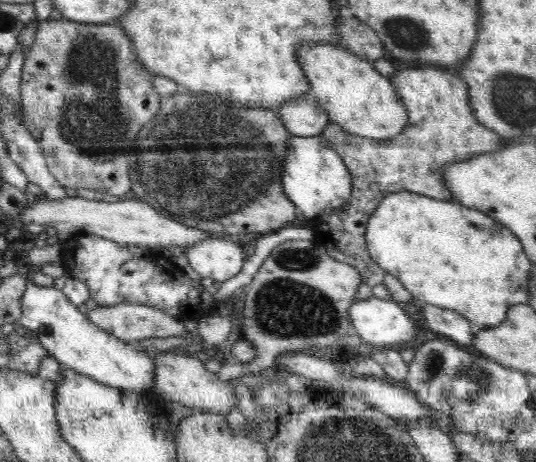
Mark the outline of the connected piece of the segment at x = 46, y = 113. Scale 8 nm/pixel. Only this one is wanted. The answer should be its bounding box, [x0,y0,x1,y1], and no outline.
[20,19,162,196]

